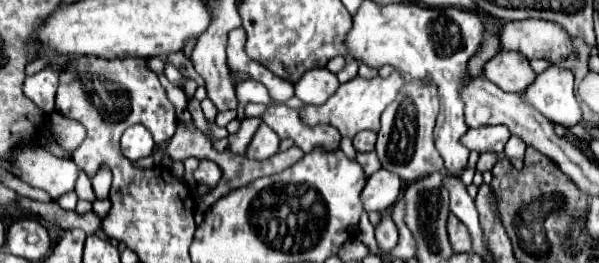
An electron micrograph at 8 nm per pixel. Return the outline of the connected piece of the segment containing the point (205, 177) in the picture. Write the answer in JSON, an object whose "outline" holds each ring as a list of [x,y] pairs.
{"outline":[[[200,161],[200,167],[194,171],[194,177],[200,185],[206,185],[208,189],[214,189],[218,181],[222,179],[222,171],[214,161]]]}

